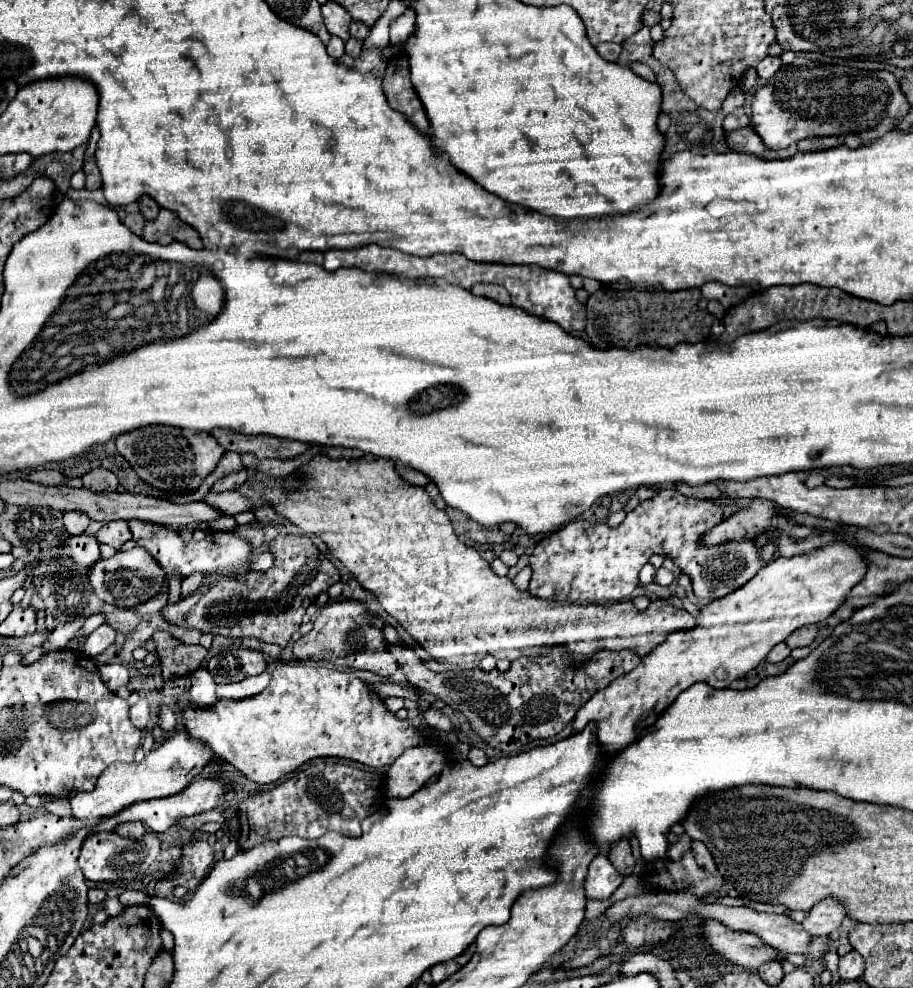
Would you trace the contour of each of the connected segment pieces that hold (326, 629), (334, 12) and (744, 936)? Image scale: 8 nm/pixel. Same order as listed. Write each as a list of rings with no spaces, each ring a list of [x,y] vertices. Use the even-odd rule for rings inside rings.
[[[342,600],[330,602],[328,606],[320,608],[314,628],[294,642],[294,658],[296,660],[324,660],[324,658],[350,658],[354,664],[352,668],[372,670],[380,676],[392,676],[398,670],[396,660],[384,646],[382,636],[382,620],[368,612],[364,604],[358,600]],[[364,660],[364,662],[362,662]]]
[[[326,2],[322,6],[322,16],[324,16],[324,24],[326,24],[328,32],[332,36],[338,36],[342,42],[348,42],[348,38],[350,38],[348,26],[350,26],[352,18],[346,14],[346,10],[336,2]]]
[[[708,920],[704,924],[704,938],[722,958],[740,968],[756,970],[764,962],[784,960],[784,954],[780,950],[774,950],[772,946],[762,942],[762,938],[758,938],[756,934],[736,932],[716,920]]]

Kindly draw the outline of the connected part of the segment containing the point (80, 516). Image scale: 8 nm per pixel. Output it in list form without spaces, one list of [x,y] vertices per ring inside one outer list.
[[[66,512],[62,522],[70,536],[78,536],[78,534],[84,534],[84,530],[90,524],[90,518],[84,512]]]

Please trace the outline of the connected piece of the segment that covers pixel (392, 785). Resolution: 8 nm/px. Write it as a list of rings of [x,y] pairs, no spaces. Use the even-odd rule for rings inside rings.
[[[416,746],[396,758],[386,774],[386,798],[408,798],[446,766],[438,746]]]

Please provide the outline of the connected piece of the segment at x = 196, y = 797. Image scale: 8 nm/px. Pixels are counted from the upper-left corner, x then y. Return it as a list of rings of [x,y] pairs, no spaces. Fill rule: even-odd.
[[[198,778],[194,780],[190,786],[186,786],[180,794],[174,794],[174,796],[168,796],[168,798],[160,798],[160,800],[148,800],[148,802],[138,802],[138,804],[132,804],[128,806],[126,810],[122,810],[120,814],[112,816],[112,818],[104,818],[96,828],[94,832],[100,832],[100,830],[114,830],[116,824],[120,822],[128,822],[128,820],[142,820],[152,832],[156,834],[162,834],[166,832],[174,822],[178,822],[180,818],[186,818],[186,816],[194,816],[194,814],[200,814],[200,812],[206,812],[206,810],[214,810],[218,806],[222,798],[222,784],[214,778]]]

